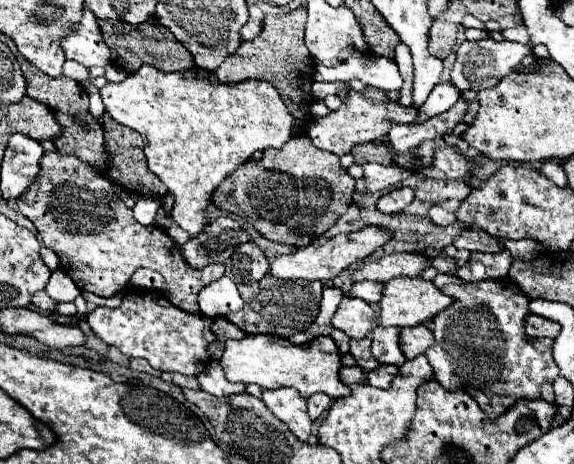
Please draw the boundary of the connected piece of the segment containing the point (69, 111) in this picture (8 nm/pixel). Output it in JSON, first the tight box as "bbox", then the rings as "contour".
{"bbox":[16,51,108,169],"contour":[[[16,51],[16,59],[18,59],[22,73],[26,77],[28,97],[50,105],[50,109],[56,111],[58,123],[64,127],[62,137],[54,139],[54,143],[58,145],[58,153],[78,155],[82,161],[104,169],[106,163],[108,163],[106,149],[104,149],[104,131],[102,131],[102,125],[96,119],[92,119],[92,115],[88,111],[88,93],[84,91],[84,87],[70,77],[50,77],[50,75],[42,73],[38,67],[30,65],[30,61],[26,61],[18,51]]]}

